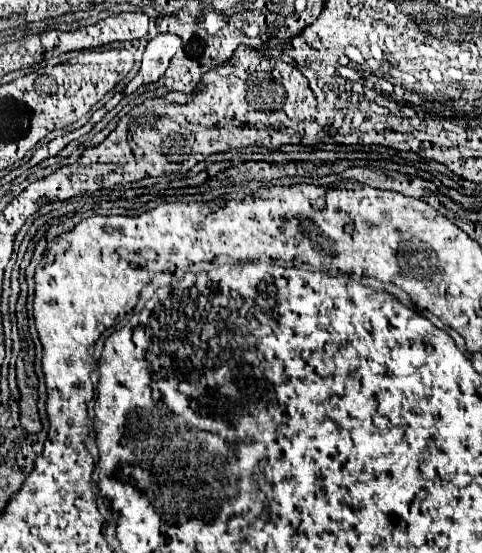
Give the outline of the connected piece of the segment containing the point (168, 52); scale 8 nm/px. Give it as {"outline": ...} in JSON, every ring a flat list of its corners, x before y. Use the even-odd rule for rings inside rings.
{"outline":[[157,34,153,40,149,40,145,54,143,54,141,70,127,84,123,94,133,94,139,86,157,82,165,74,165,70,169,68,169,62,179,48,181,48,181,40,173,34]]}

